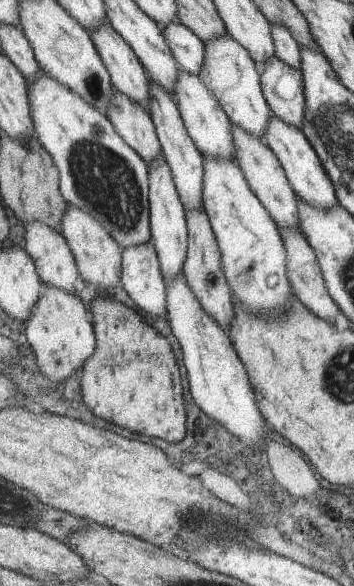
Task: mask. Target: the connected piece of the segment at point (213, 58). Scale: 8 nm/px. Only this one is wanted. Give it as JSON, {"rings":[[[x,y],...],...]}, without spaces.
{"rings":[[[231,34],[219,36],[206,43],[206,58],[200,76],[209,90],[220,100],[234,124],[239,124],[253,136],[264,139],[271,122],[272,110],[265,98],[261,74],[252,53]]]}

